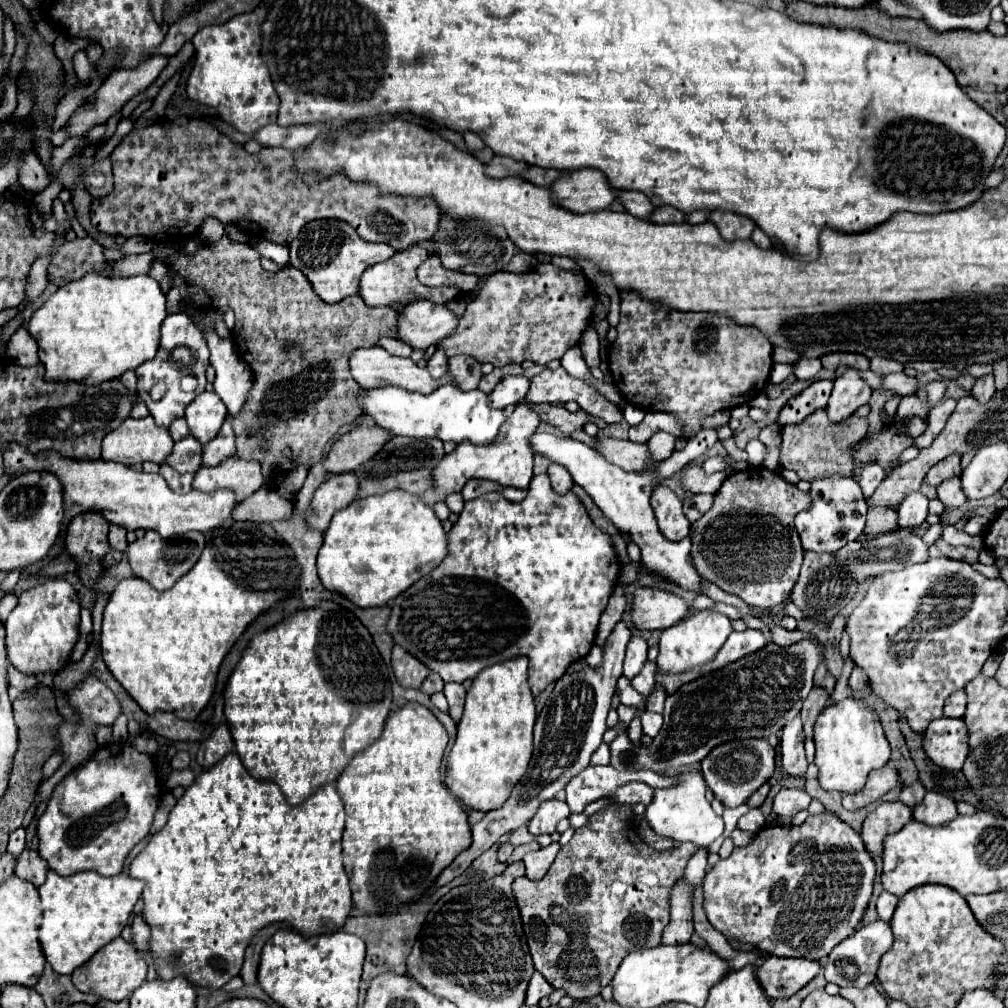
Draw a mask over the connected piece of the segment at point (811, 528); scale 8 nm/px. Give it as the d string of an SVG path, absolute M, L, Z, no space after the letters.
M831 476L831 478L815 480L811 484L809 494L811 494L809 510L799 512L795 518L795 528L801 536L801 544L805 550L819 552L819 554L823 554L823 552L835 554L845 544L857 540L863 534L867 502L863 498L859 484L853 478Z

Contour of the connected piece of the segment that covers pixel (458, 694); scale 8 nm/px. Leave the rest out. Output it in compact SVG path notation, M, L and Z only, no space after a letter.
M445 684L443 694L447 696L449 702L449 716L459 722L461 714L463 714L463 704L465 704L465 688L461 684Z

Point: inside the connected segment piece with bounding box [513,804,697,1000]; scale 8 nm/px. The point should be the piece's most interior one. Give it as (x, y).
(607, 881)

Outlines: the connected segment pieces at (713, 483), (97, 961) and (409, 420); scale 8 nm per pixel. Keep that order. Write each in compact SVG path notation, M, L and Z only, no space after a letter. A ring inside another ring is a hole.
M688 466L681 474L681 488L691 494L715 494L725 478L727 478L725 472L707 475L702 466Z
M115 938L113 942L109 942L107 946L103 946L89 962L85 962L83 966L79 966L73 974L73 984L77 990L81 992L93 992L105 1000L111 1002L121 1002L125 998L131 996L131 992L135 988L139 988L139 984L145 982L147 978L147 964L145 960L139 956L139 952L125 942L123 938Z
M443 384L431 394L421 392L407 392L399 386L381 386L363 390L359 396L359 406L363 408L365 416L371 416L377 426L397 434L397 436L411 436L411 438L439 438L439 440L471 440L473 444L489 444L495 440L501 424L513 412L513 408L495 410L489 408L487 396L481 390L461 392L453 384Z

